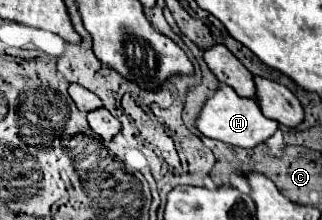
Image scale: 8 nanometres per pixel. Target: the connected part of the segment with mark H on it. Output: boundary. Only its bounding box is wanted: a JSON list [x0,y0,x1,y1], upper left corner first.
[197,84,279,148]

